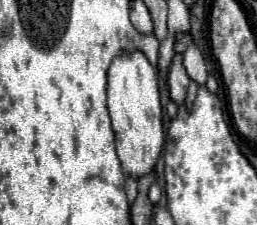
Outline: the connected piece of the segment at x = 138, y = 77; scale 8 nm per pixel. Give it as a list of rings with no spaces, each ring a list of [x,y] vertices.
[[[121,52],[113,58],[107,70],[107,110],[111,116],[123,172],[133,178],[149,174],[155,168],[163,146],[163,116],[157,72],[143,52]]]

